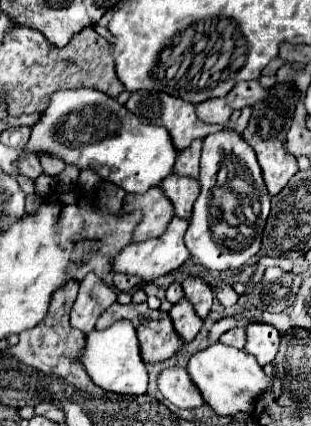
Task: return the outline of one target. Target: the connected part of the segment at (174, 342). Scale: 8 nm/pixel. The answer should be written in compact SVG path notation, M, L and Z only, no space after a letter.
M114 303L112 307L108 307L100 315L100 319L96 321L96 329L98 331L104 331L106 327L110 327L112 323L116 323L120 319L132 321L132 325L136 329L136 335L138 335L138 341L140 341L140 353L142 353L144 363L160 363L160 361L166 361L172 355L176 355L180 349L186 347L186 343L182 343L180 335L176 335L174 323L172 323L170 315L166 311L160 311L160 309L150 309L146 303L128 303L128 305Z

